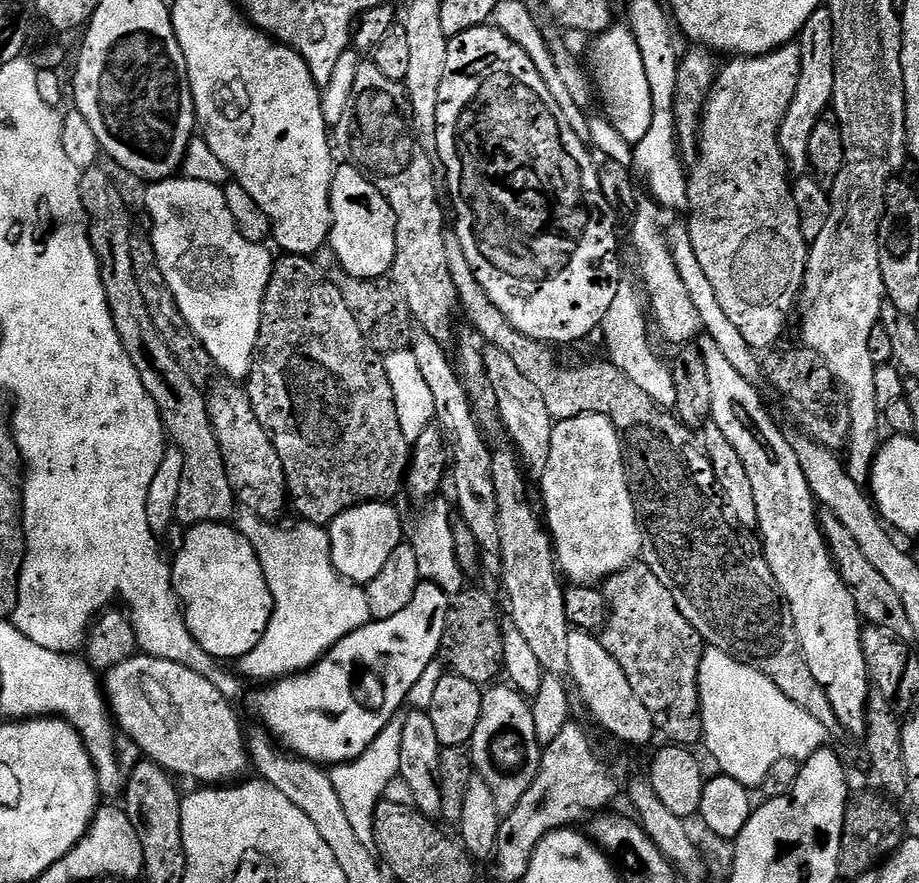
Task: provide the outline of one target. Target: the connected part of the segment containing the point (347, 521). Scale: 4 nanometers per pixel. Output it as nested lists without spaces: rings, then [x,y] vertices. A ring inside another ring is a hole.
[[[383,500],[356,504],[338,514],[331,524],[327,525],[332,561],[339,576],[345,576],[347,580],[361,586],[367,586],[371,580],[378,578],[390,554],[394,554],[394,550],[398,550],[398,546],[406,540],[400,512],[394,505],[395,503]]]

